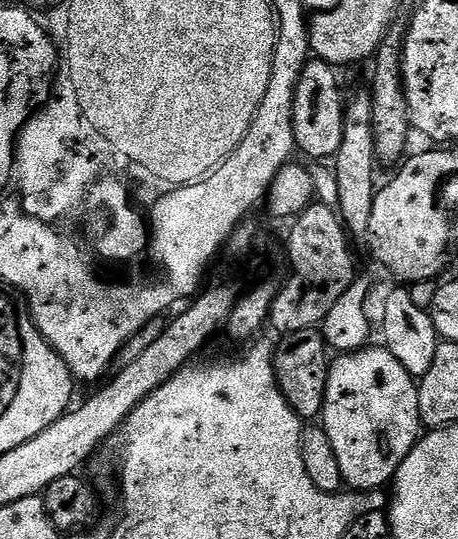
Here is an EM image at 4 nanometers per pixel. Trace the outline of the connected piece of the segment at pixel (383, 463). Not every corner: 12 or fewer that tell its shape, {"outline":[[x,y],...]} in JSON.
{"outline":[[389,349],[332,358],[319,418],[342,482],[388,486],[423,436]]}

